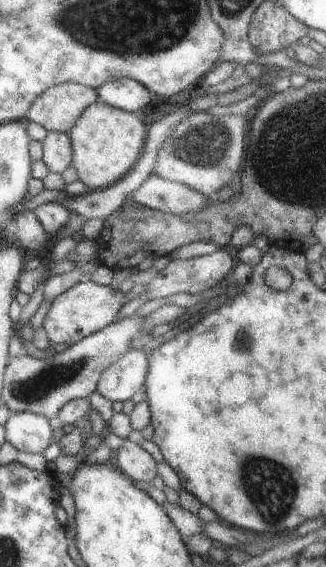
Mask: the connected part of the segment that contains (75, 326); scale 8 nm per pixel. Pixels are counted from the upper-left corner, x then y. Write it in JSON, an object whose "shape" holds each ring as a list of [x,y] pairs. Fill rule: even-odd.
{"shape":[[[89,280],[77,282],[51,302],[43,319],[42,328],[48,344],[67,343],[73,345],[85,336],[94,334],[112,324],[117,313],[123,307],[127,294],[115,292],[110,286],[99,286]]]}

